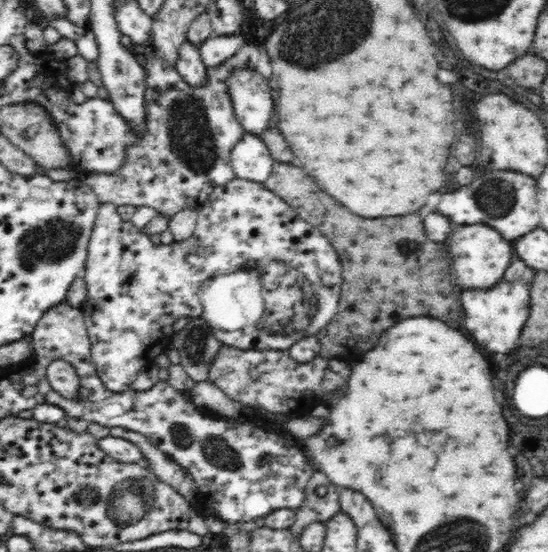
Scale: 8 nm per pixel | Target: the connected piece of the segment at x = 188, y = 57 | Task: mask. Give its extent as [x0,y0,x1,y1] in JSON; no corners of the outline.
[175,39,208,87]

